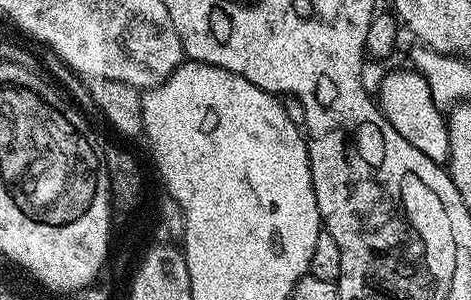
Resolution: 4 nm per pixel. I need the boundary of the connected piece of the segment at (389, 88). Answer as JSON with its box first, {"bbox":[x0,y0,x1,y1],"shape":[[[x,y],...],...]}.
{"bbox":[378,69,450,165],"shape":[[[415,69],[408,71],[392,71],[380,83],[378,106],[380,112],[414,145],[414,149],[422,149],[430,161],[444,165],[450,157],[450,139],[448,137],[448,121],[442,107],[431,95],[426,80]]]}

